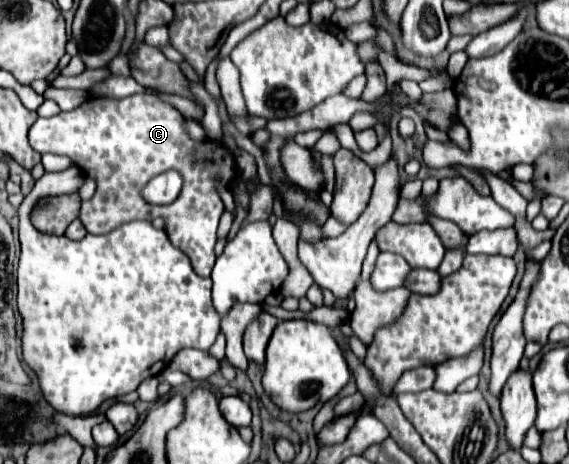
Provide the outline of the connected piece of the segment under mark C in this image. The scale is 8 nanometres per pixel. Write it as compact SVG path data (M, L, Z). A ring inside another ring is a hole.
M142 92L120 100L88 98L70 112L38 118L30 128L30 146L40 154L68 156L78 168L92 168L96 192L80 210L80 220L90 234L108 234L128 220L160 216L170 242L186 256L214 256L216 230L224 212L216 180L230 186L240 172L234 155L222 142L192 140L184 124L184 116L154 94ZM166 170L178 170L184 176L182 194L168 206L144 202L140 186Z

